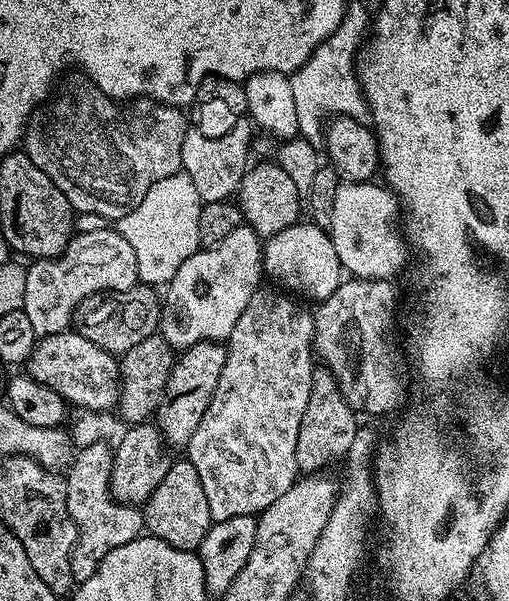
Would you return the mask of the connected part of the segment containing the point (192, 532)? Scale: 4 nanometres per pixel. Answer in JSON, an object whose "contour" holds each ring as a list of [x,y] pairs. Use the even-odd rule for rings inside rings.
{"contour":[[[186,460],[172,461],[164,480],[149,495],[142,511],[146,533],[165,540],[165,544],[173,544],[178,550],[198,551],[212,524],[209,500],[205,500],[205,488],[201,488],[201,476],[197,476],[197,468]]]}

